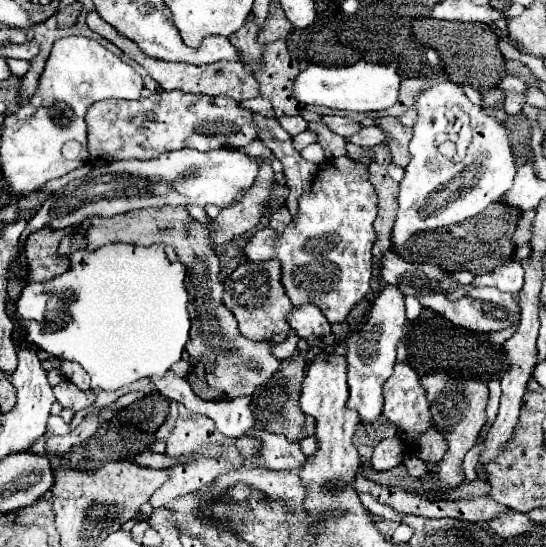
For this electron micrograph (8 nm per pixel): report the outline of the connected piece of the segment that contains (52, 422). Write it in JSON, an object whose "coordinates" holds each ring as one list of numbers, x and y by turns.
{"coordinates":[[50,416,48,430,50,430,50,434,68,434,70,432,70,424,64,422,60,416]]}

